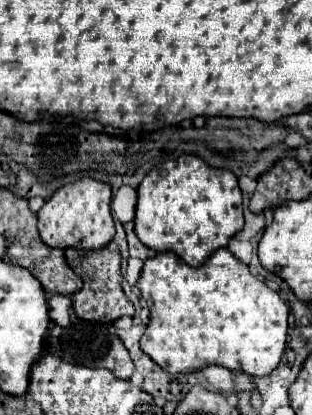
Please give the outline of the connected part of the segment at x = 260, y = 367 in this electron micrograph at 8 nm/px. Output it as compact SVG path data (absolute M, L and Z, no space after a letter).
M227 247L217 249L201 267L189 267L173 251L157 253L145 261L137 287L151 311L151 323L141 337L141 349L165 371L189 373L205 365L221 365L247 375L271 375L279 365L287 345L289 307L277 291L259 281Z

